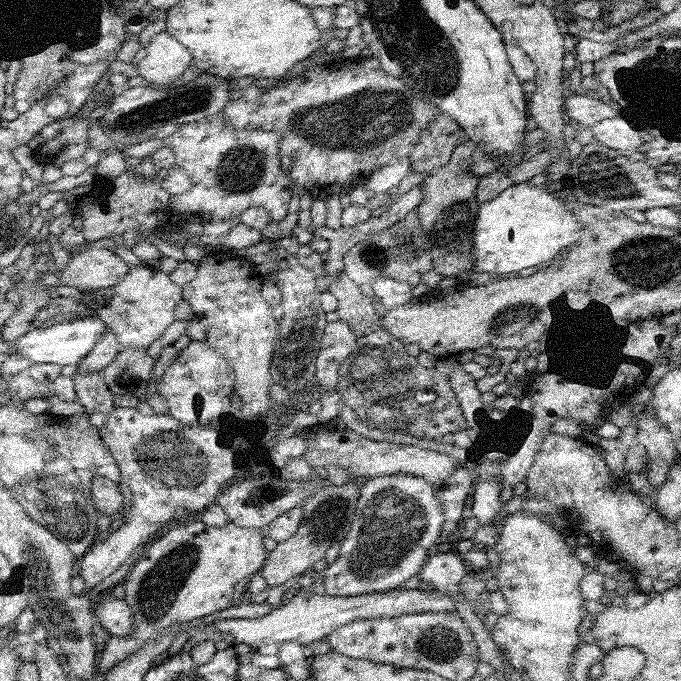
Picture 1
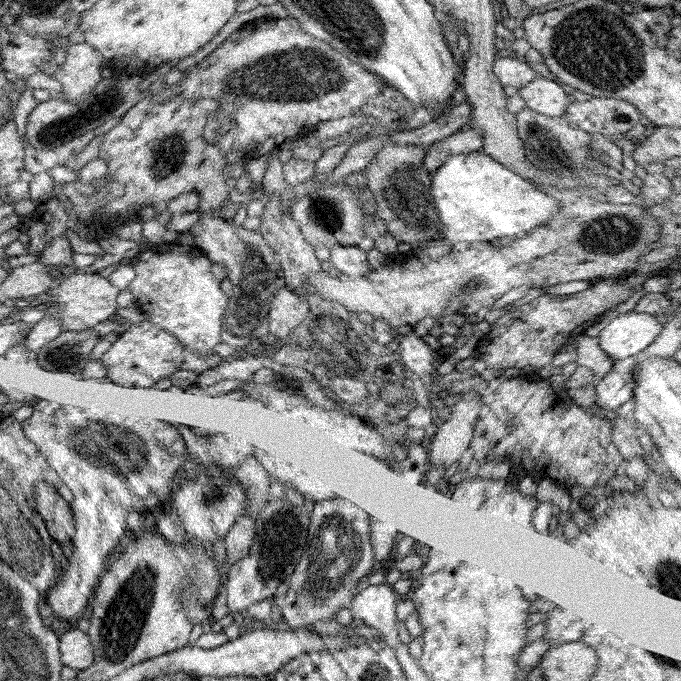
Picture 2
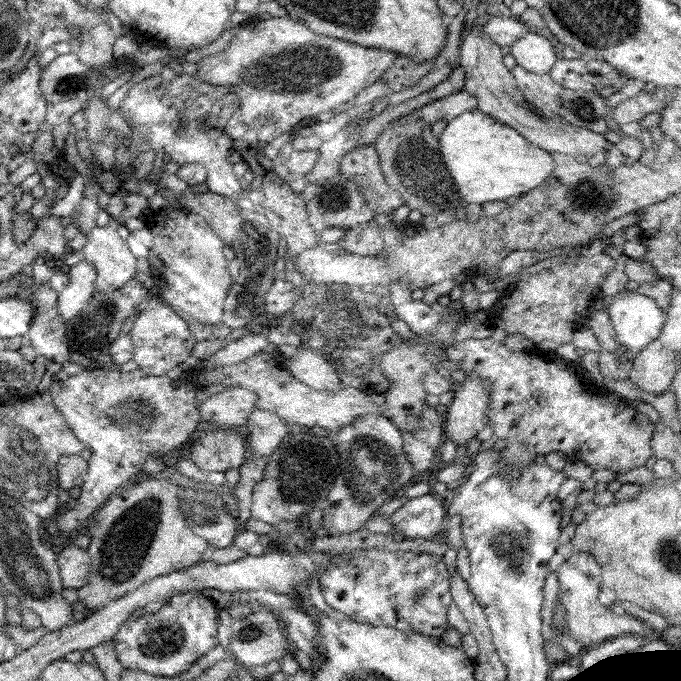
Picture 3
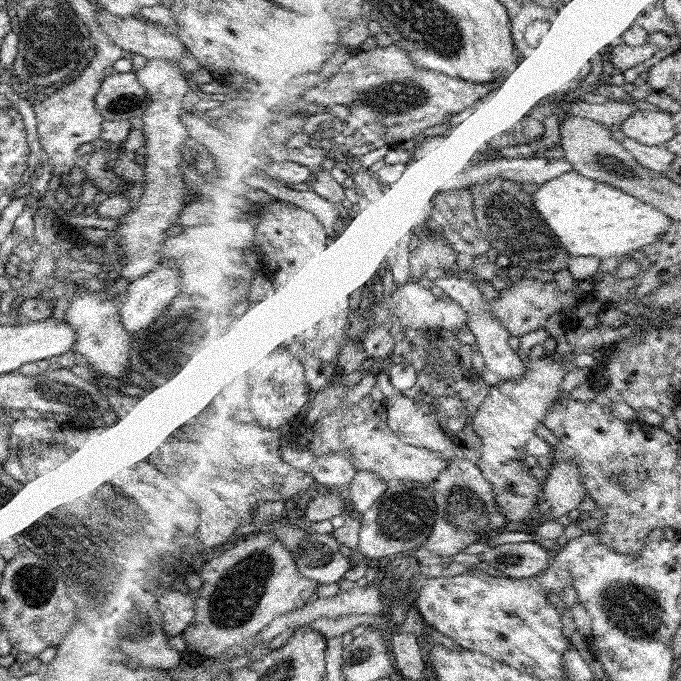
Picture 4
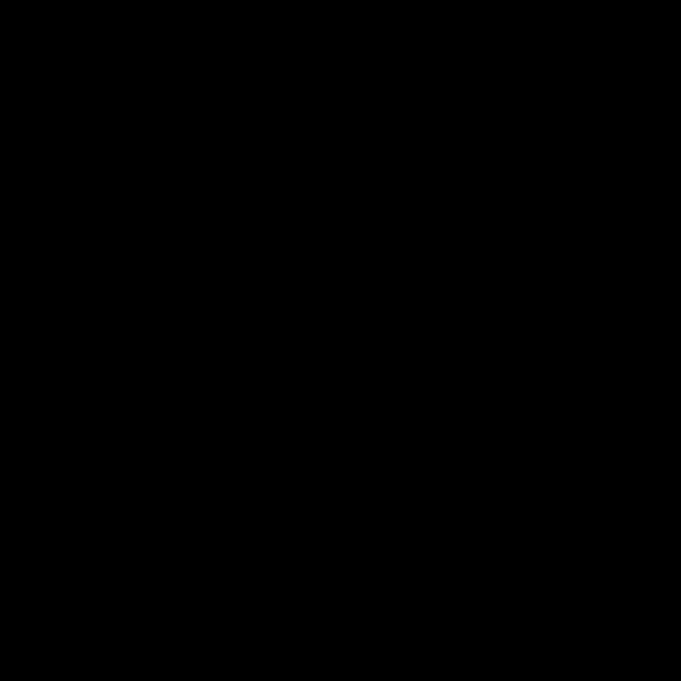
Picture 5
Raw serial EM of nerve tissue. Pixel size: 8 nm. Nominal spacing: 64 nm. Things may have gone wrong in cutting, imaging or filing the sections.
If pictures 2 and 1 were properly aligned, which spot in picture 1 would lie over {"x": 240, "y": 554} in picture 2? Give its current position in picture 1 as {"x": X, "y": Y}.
{"x": 285, "y": 537}

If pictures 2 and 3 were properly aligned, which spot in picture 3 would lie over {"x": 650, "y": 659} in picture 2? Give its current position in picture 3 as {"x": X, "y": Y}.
{"x": 652, "y": 570}

